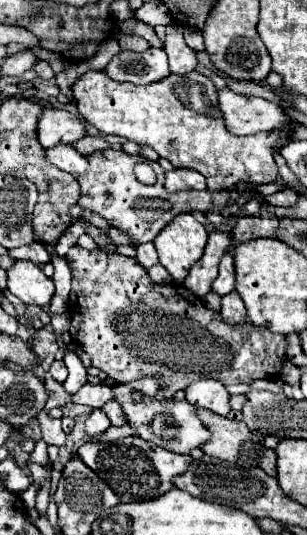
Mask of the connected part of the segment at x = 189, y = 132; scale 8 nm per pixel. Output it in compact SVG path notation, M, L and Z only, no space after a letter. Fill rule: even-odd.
M89 70L73 84L73 100L81 114L81 118L93 124L103 134L117 134L131 142L151 146L161 158L167 158L177 168L191 168L201 172L207 178L209 190L233 188L237 182L253 182L253 184L269 184L277 180L277 166L273 160L273 146L287 144L287 136L291 130L283 130L283 134L257 134L251 138L239 138L231 134L225 126L223 114L217 102L215 84L193 70L189 74L171 74L155 84L135 86L127 82L113 82L105 72Z

